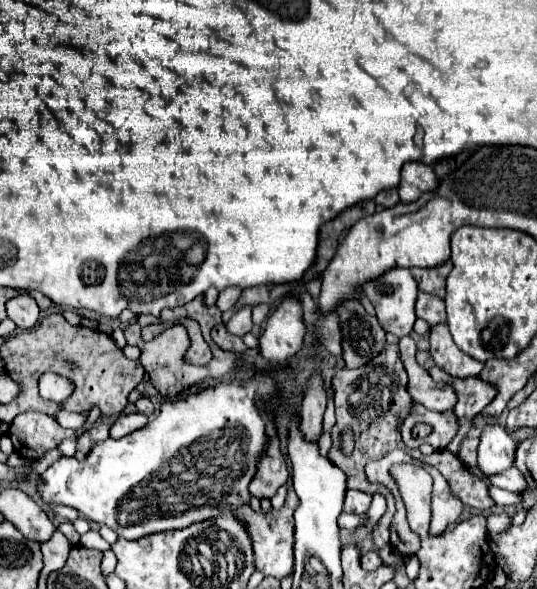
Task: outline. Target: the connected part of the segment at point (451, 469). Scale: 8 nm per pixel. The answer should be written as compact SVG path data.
M436 450L430 456L424 456L424 462L430 466L436 466L444 478L448 480L452 492L466 504L478 510L486 510L494 506L492 498L488 496L488 482L476 474L466 470L458 456L450 454L448 450Z

